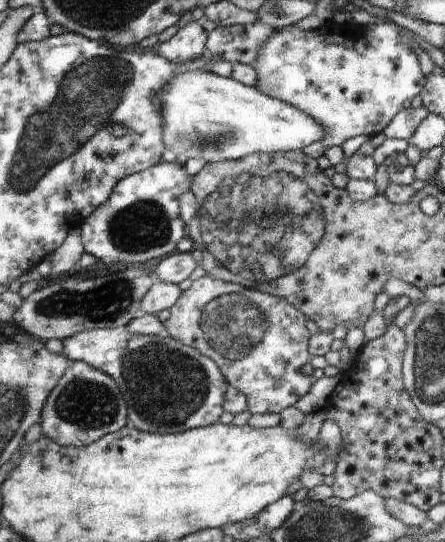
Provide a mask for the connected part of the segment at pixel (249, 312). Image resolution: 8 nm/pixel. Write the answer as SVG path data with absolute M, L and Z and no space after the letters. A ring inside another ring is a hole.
M205 275L194 280L182 292L179 300L170 308L164 326L167 336L195 347L195 350L218 363L230 386L245 396L251 414L279 414L311 390L313 376L305 376L301 372L309 358L313 358L307 350L309 332L305 328L305 314L287 299L255 290L252 284L238 285Z

